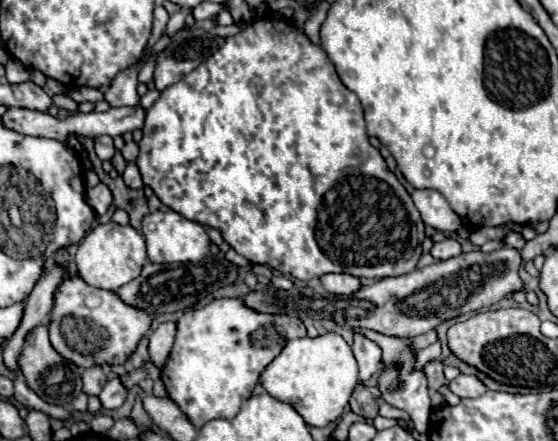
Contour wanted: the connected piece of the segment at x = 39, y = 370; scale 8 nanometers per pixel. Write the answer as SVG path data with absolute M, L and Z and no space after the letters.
M41 324L39 328L35 328L23 346L23 354L19 360L21 366L21 374L27 382L27 386L45 402L49 404L57 404L63 408L69 408L71 402L81 394L81 368L75 366L73 362L61 358L53 346L49 344L47 338L47 324Z

